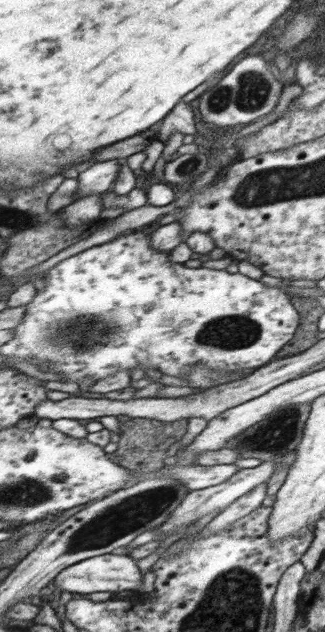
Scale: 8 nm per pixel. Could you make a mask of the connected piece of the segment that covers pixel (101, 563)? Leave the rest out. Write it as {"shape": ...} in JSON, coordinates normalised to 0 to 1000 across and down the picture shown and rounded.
{"shape":[[[357,873],[323,878],[286,880],[265,886],[228,891],[209,899],[185,903],[160,919],[160,929],[178,927],[185,934],[203,934],[274,941],[283,937],[375,937],[375,934],[418,935],[431,924],[443,924],[437,905],[418,894],[422,888],[397,878],[363,878]]]}

